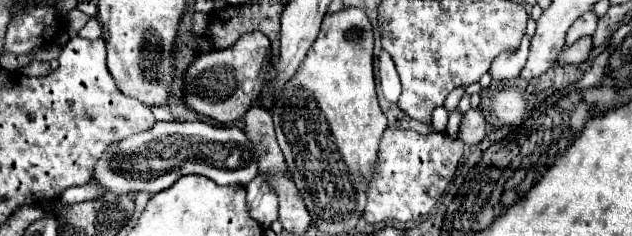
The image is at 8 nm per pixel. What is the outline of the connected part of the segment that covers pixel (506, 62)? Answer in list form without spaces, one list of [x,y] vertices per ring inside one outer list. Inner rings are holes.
[[[524,36],[522,42],[520,42],[520,46],[518,46],[518,50],[514,50],[514,52],[502,52],[492,62],[492,68],[490,68],[492,78],[496,78],[496,80],[516,78],[520,74],[520,70],[524,68],[524,64],[526,64],[528,48],[530,48],[530,38]]]

